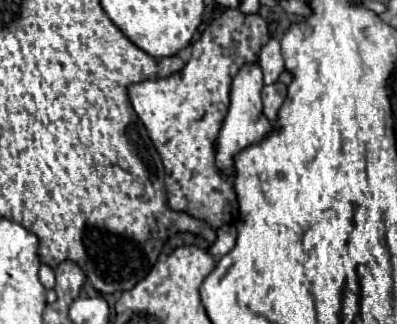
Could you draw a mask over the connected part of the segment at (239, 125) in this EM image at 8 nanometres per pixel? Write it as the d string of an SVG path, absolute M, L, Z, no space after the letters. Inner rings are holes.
M246 63L232 81L230 109L228 109L226 119L224 119L222 131L218 135L218 141L216 141L216 167L220 171L224 171L226 175L234 173L234 167L232 167L234 155L238 151L242 151L244 147L264 139L268 135L268 131L272 129L272 123L266 117L262 117L262 101L260 101L262 87L264 87L264 77L262 77L262 69L258 63Z

